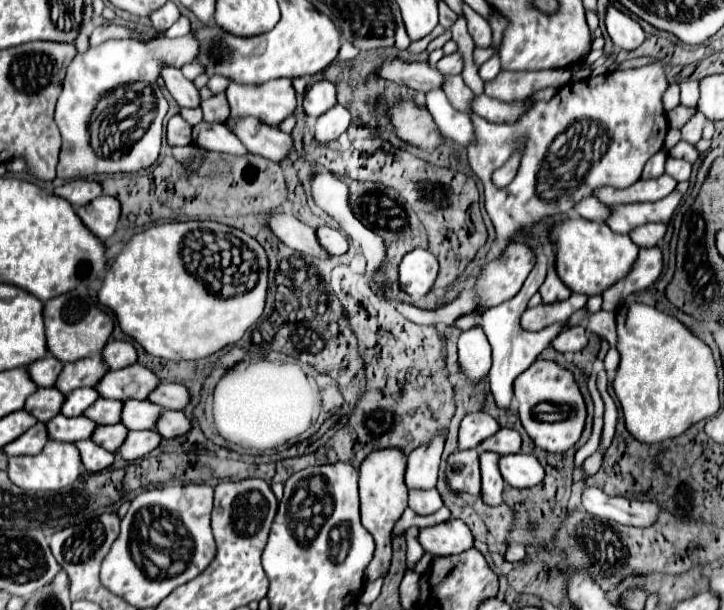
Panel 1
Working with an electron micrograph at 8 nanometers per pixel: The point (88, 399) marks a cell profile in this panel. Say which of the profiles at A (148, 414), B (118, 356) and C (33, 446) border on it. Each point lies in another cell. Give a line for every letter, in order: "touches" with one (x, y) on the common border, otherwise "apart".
A: apart
B: apart
C: apart

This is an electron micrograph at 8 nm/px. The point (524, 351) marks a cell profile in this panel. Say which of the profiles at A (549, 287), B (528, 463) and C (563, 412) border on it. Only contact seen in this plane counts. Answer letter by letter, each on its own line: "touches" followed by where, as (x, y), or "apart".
A: touches (545, 278)
B: apart
C: touches (516, 377)

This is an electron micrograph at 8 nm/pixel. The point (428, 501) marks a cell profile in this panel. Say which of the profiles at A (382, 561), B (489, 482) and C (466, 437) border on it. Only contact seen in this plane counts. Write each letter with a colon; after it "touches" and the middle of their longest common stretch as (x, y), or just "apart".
A: touches (407, 498)
B: apart
C: apart

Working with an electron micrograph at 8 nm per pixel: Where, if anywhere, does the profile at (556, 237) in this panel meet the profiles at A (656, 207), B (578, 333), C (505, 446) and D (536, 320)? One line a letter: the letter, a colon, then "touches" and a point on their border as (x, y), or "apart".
A: touches (613, 230)
B: apart
C: apart
D: touches (581, 293)

